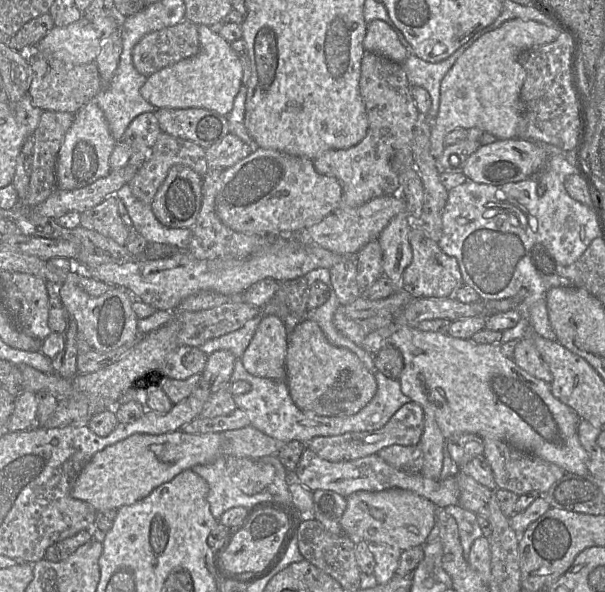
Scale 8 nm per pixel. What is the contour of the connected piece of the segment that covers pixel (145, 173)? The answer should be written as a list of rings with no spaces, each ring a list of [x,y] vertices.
[[[161,132],[155,145],[148,153],[148,157],[139,167],[136,175],[130,182],[133,195],[145,204],[151,204],[157,190],[165,180],[169,170],[174,165],[185,165],[204,178],[209,170],[206,160],[206,149],[198,144],[179,137],[174,137],[166,132]]]

